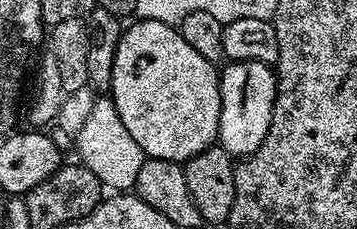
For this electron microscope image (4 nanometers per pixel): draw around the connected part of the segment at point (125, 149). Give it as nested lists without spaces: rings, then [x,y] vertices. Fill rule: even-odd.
[[[100,96],[90,108],[76,138],[79,161],[103,184],[114,192],[126,192],[133,189],[137,175],[146,155],[132,139],[132,134],[124,127],[124,122],[116,113],[114,101],[108,96]]]

